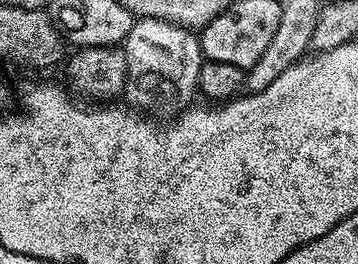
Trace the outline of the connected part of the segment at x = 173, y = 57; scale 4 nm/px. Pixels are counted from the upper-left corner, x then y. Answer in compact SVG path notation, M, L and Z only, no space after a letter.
M139 18L122 42L127 63L127 81L122 95L130 107L144 113L164 112L171 118L184 111L197 96L199 71L205 59L199 37L190 28L157 18Z

